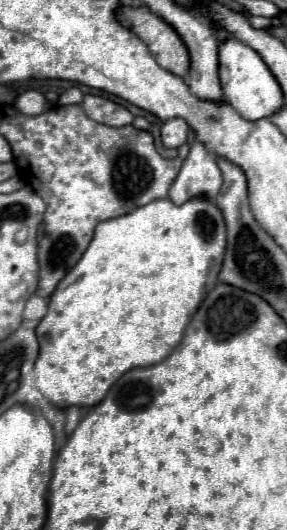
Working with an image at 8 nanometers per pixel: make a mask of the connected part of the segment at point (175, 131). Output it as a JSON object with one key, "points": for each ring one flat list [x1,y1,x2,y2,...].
{"points":[[181,118,167,120,161,126,161,142,165,148,179,148,181,144,187,142,187,138,189,138,189,126]]}

